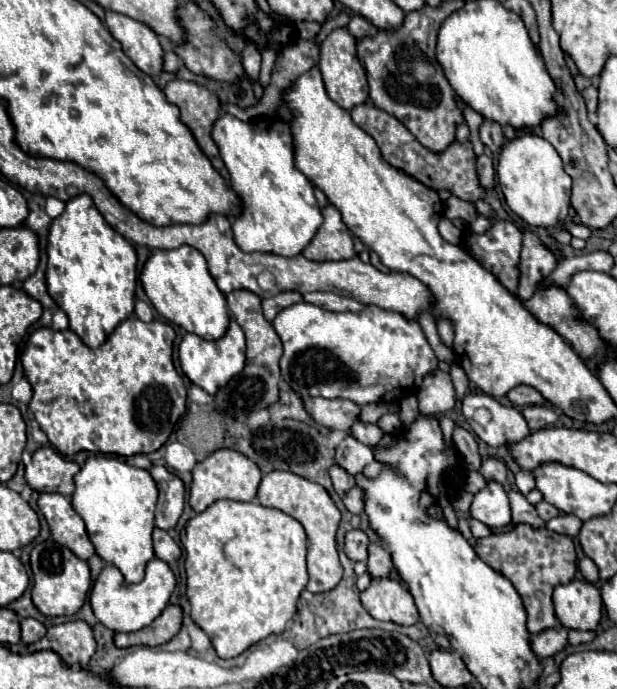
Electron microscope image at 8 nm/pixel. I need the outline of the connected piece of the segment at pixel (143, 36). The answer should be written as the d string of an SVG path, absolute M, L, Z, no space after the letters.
M106 10L106 26L112 32L112 36L122 44L124 54L144 74L158 76L162 72L164 50L152 28L112 10Z

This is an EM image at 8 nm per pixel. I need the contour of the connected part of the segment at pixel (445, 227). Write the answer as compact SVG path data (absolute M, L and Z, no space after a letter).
M446 216L438 222L438 230L440 230L440 236L442 236L446 242L450 242L450 244L460 244L460 240L462 240L462 230L456 228Z

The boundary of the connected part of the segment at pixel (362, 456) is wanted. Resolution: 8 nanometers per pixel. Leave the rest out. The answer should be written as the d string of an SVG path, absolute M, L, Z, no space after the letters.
M346 436L340 446L336 448L336 464L340 468L344 468L348 474L360 474L362 468L366 464L370 464L374 460L372 448L364 446L362 442L358 442L352 436Z

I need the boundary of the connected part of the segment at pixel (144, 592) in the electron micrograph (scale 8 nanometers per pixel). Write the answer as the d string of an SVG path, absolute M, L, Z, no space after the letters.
M152 558L148 562L146 576L138 584L126 584L122 580L122 572L116 566L106 564L102 568L100 576L96 578L94 586L92 586L90 606L96 614L96 618L104 626L108 626L110 630L114 630L114 632L136 632L136 630L142 630L144 626L148 626L150 622L156 620L160 610L164 610L164 606L168 604L168 598L174 592L174 588L176 588L174 572L160 558Z

